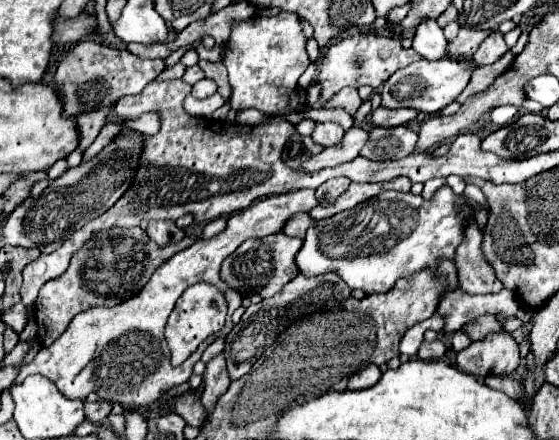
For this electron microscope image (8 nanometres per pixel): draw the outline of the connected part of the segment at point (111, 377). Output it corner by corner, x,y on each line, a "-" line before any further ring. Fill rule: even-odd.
300,189
260,199
248,209
234,213
228,219
228,225
222,233
218,233
212,239
196,239
190,247
164,261
154,271
150,281
134,297
114,307
94,307
88,309
86,313
78,313
78,317
70,321
68,329
50,347
42,347
36,359
22,367
16,381
24,381
28,375
40,373
50,381
54,381
56,387
62,391
62,395
68,399
86,399
90,393
96,393
98,401
120,403
130,409
154,405
160,399
162,391
186,383
192,375
194,363
200,361
204,349
214,339
226,335
234,325
230,317
240,307
242,297
240,293
234,293
234,289
230,289
228,285
222,285
218,277
220,263
246,239
282,233
284,225
296,213
308,213
316,205
318,201
314,197
314,189
-
200,281
210,283
224,293
230,307
230,315
226,315
226,325
220,329
220,333
208,337
198,347
198,351
194,351
182,365
172,367
170,349
164,337
164,325
182,291

